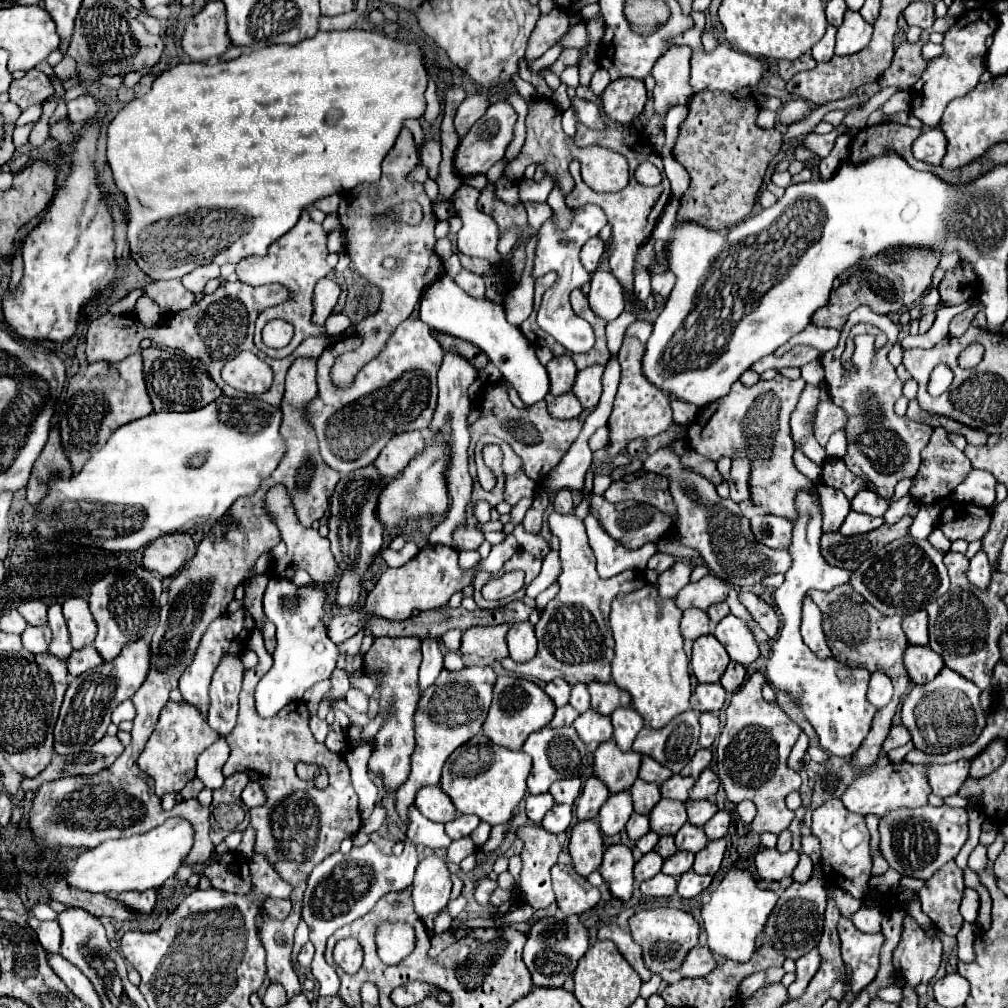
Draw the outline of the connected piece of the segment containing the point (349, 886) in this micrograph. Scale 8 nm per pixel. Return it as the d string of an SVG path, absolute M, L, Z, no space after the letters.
M415 803L409 805L409 819L411 819L411 823L409 823L409 829L407 829L407 841L405 841L405 849L403 849L401 857L383 855L383 853L377 849L377 845L369 841L369 843L363 845L363 847L353 847L347 855L335 853L335 855L327 857L327 859L325 859L323 863L319 863L319 865L315 867L315 871L311 873L309 885L307 885L307 891L305 891L305 897L303 897L303 913L301 913L301 917L303 917L303 921L309 925L309 929L311 929L311 943L315 945L315 959L313 959L313 963L311 963L311 973L313 973L313 977L315 977L317 983L319 983L319 997L336 995L340 987L340 979L335 969L329 967L329 965L325 963L325 959L323 959L323 951L325 951L327 939L329 939L339 927L343 927L343 925L347 925L347 923L351 923L351 921L363 917L363 915L377 903L377 899L379 899L381 895L411 885L415 867L417 867L417 863L419 863L415 843L417 843L417 845L423 845L423 847L433 847L433 849L437 849L437 847L441 847L441 849L443 849L443 847L449 847L451 839L447 837L447 833L445 833L445 837L443 837L443 833L439 833L439 831L441 831L439 827L443 824L433 822L427 819L427 817L423 817L423 815L419 813L419 809L415 807Z

